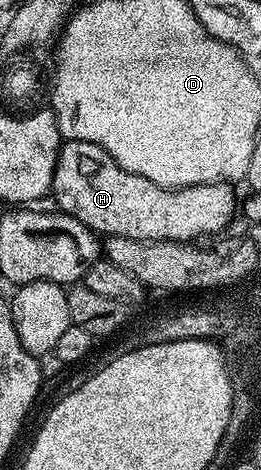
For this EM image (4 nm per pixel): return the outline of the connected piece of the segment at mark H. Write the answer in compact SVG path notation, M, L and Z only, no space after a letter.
M70 139L62 142L61 152L55 165L55 177L51 199L66 215L74 215L82 225L101 237L122 235L128 239L143 239L150 243L161 243L164 239L175 243L201 241L206 237L217 237L233 219L233 191L228 182L204 183L194 187L170 189L160 187L147 177L127 173L99 145L87 141Z

